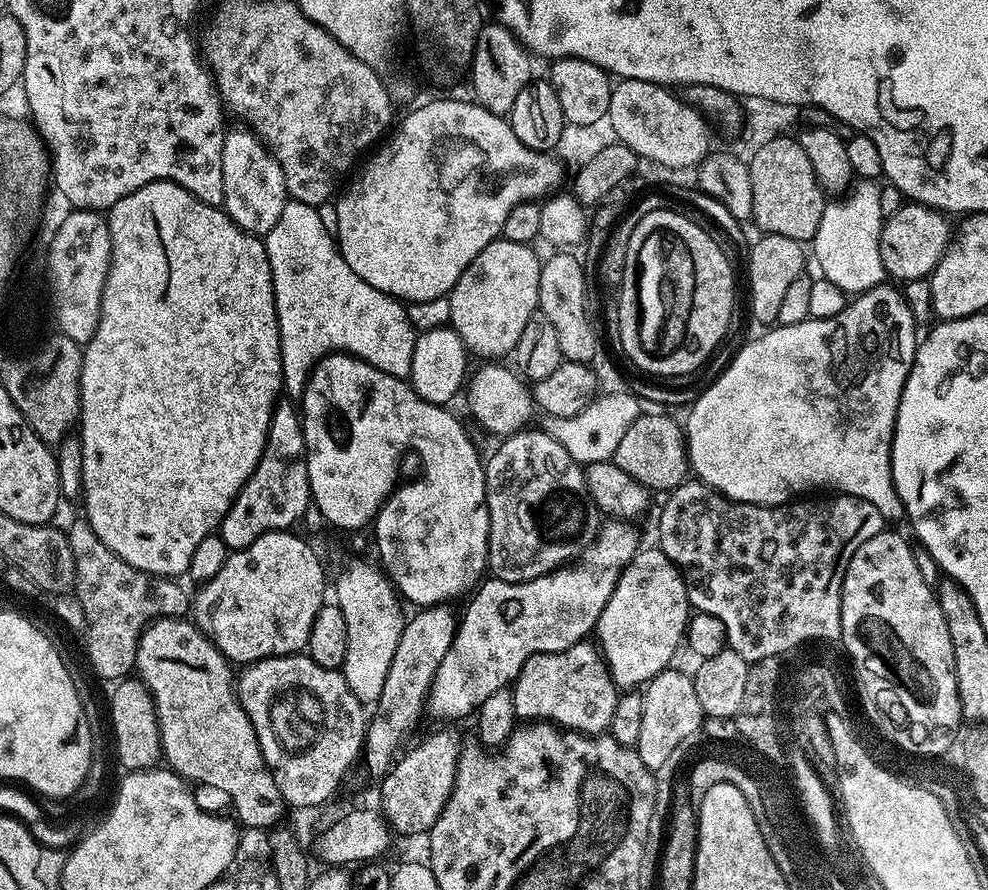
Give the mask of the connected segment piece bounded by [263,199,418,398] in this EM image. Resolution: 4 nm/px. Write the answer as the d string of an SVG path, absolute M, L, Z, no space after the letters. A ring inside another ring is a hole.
M289 199L284 206L282 218L278 218L278 222L274 222L274 226L263 237L274 282L280 331L280 357L284 375L282 388L285 393L289 392L290 395L296 396L292 398L303 397L304 386L308 383L313 364L323 354L335 350L348 351L391 376L408 378L411 374L411 359L418 335L401 301L370 286L370 282L358 278L358 274L354 274L354 270L346 266L346 258L342 258L336 237L330 231L329 225L328 228L324 225L320 212L319 207Z

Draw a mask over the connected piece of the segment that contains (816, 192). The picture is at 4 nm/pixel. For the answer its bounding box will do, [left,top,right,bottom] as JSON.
[747,134,826,242]

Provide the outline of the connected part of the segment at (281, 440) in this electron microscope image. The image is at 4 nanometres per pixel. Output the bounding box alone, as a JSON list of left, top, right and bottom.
[218,403,312,550]

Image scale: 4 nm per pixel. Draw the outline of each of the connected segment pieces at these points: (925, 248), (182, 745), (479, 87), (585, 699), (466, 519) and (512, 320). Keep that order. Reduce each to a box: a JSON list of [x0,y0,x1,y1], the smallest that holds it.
[[880,202,954,280],[135,616,280,829],[470,23,534,117],[511,674,618,738],[376,405,488,606],[448,238,540,358]]

